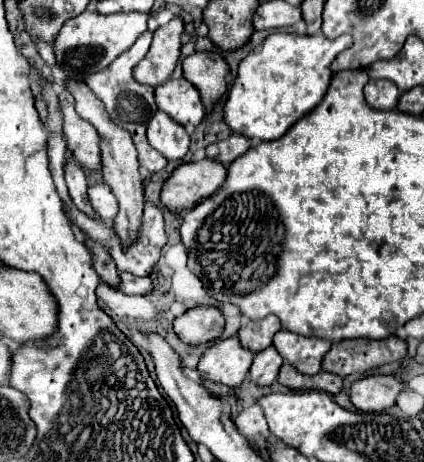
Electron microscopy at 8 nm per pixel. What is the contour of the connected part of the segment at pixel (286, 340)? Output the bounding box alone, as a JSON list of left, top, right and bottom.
[273,330,331,374]

